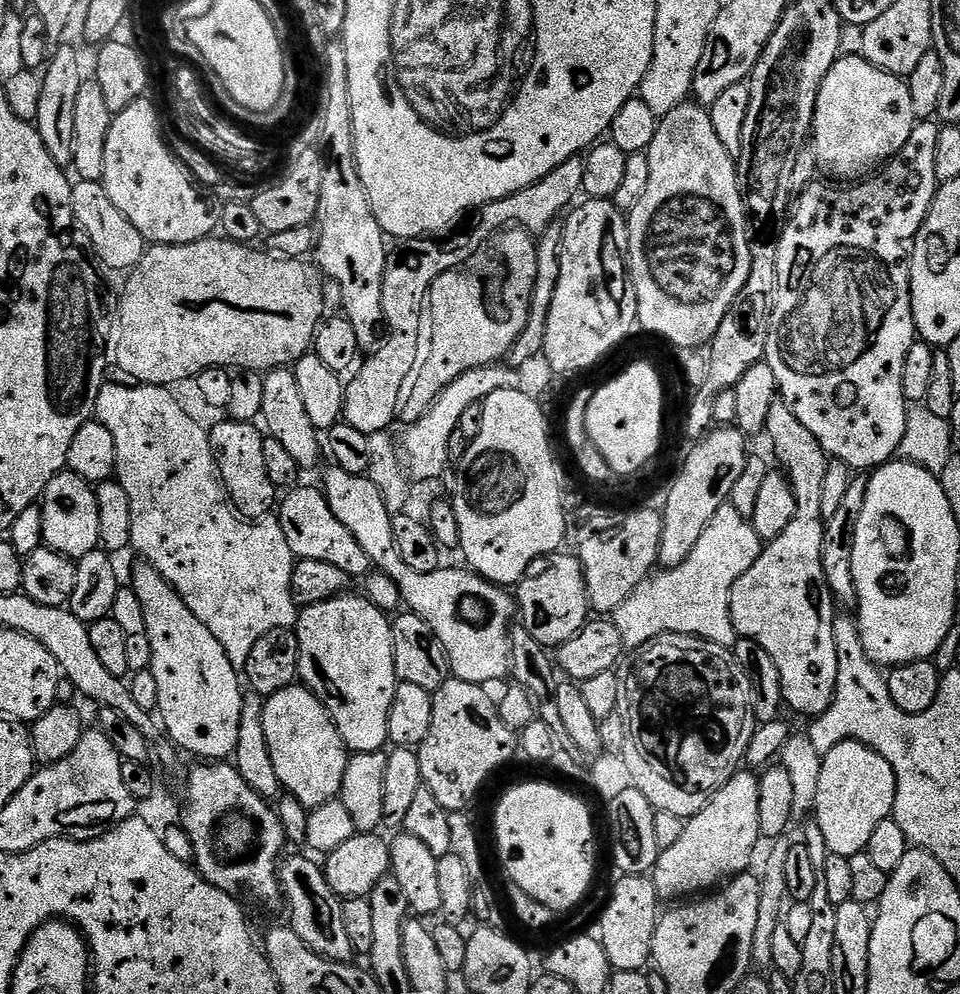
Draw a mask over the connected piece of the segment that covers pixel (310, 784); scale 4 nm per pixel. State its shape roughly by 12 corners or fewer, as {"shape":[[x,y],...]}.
{"shape":[[299,683],[265,699],[281,789],[310,810],[339,797],[350,753]]}

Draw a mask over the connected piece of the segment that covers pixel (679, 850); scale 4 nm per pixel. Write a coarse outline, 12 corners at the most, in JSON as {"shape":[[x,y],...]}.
{"shape":[[759,775],[728,777],[650,873],[661,901],[753,867]]}

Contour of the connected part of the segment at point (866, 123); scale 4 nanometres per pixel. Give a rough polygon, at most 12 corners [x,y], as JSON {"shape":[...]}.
{"shape":[[863,55],[818,90],[821,169],[873,175],[917,126],[910,90]]}

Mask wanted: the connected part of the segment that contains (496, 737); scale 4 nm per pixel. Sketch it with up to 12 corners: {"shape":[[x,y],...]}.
{"shape":[[478,684],[432,693],[424,787],[449,812],[512,755],[518,736]]}

